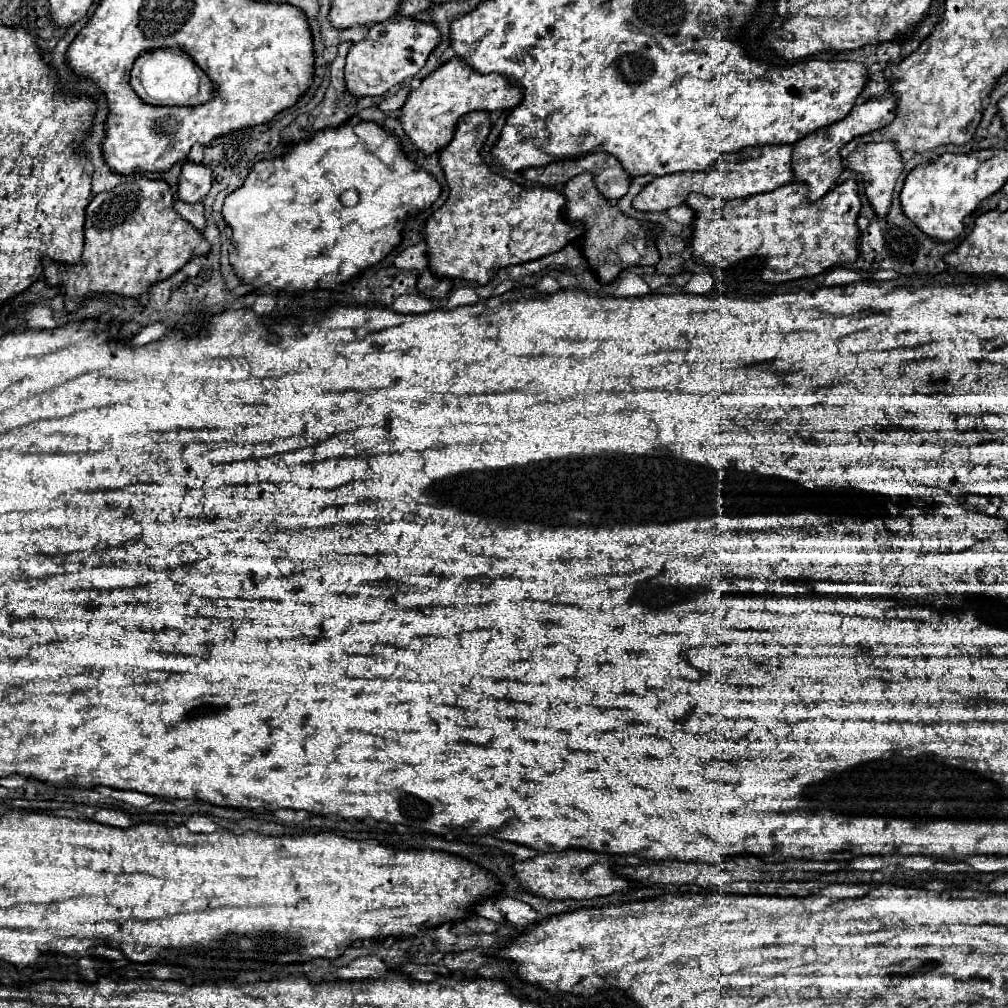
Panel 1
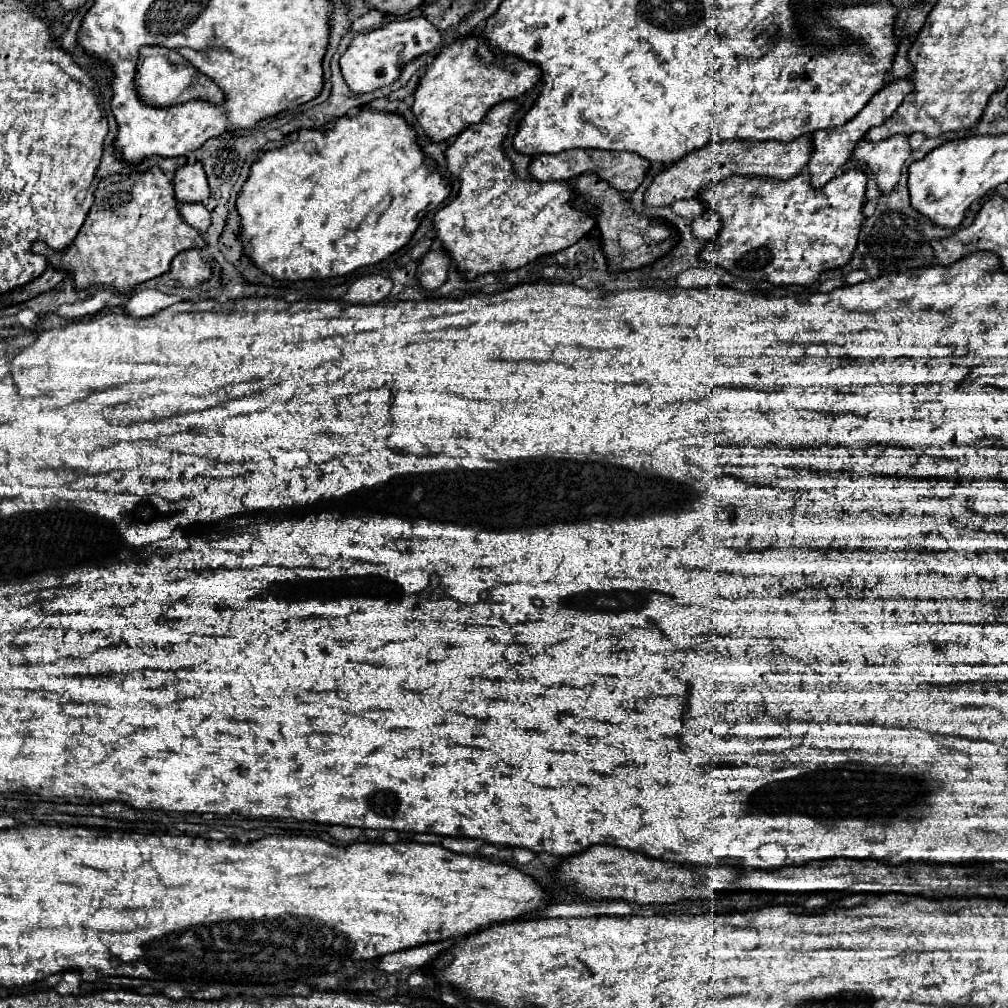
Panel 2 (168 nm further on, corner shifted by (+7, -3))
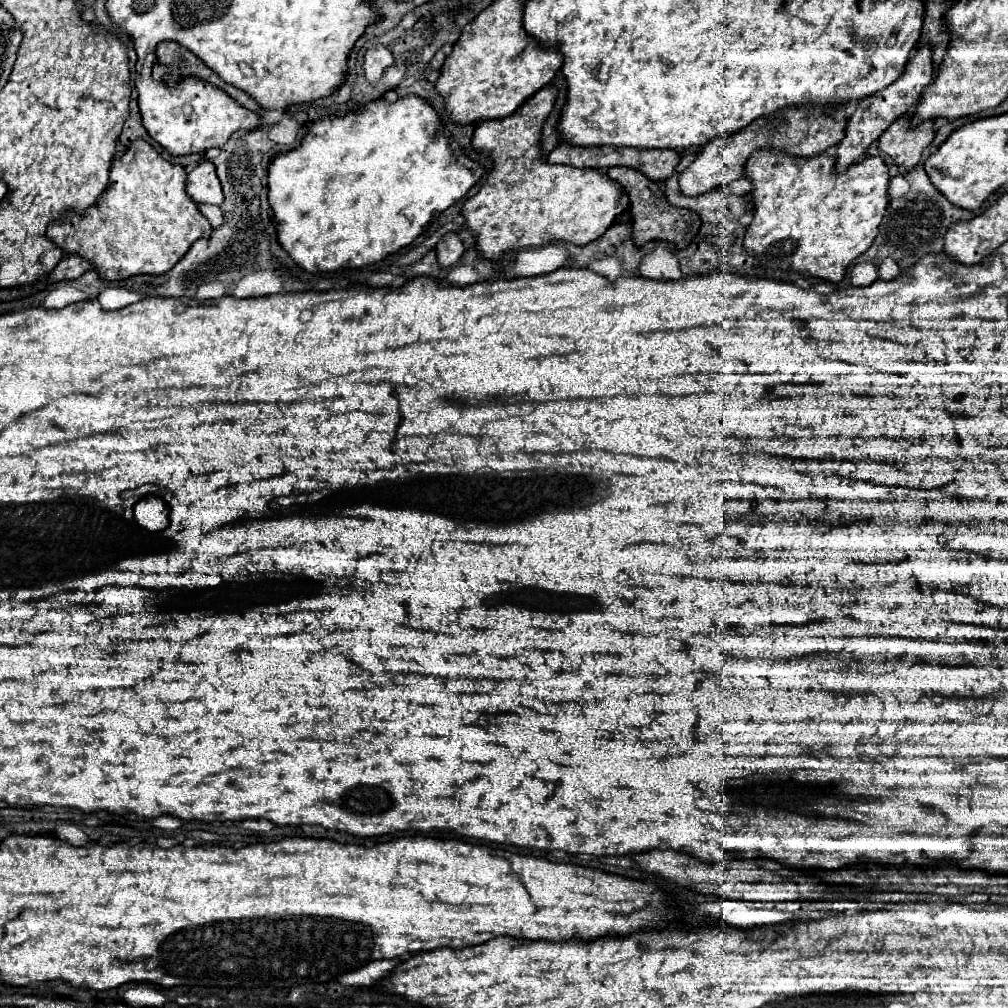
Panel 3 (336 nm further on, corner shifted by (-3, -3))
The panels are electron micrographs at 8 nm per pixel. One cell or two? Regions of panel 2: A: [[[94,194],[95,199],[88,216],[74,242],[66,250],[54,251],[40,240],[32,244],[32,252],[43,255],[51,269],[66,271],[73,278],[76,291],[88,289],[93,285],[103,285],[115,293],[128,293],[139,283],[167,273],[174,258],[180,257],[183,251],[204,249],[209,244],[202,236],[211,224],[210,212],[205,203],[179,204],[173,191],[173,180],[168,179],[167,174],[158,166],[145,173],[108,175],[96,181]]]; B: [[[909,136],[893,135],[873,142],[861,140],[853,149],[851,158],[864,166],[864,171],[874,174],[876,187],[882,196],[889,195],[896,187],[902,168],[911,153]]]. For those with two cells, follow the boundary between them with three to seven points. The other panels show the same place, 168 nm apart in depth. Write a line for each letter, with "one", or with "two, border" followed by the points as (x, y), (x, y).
A: two, border (178, 203), (176, 205), (177, 211), (181, 218), (193, 226), (201, 235)
B: one

